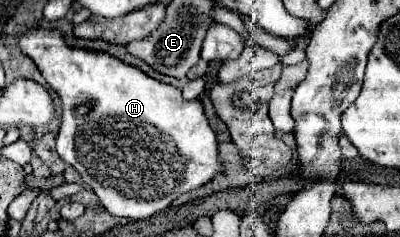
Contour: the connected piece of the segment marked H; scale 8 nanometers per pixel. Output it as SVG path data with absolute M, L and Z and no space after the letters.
M37 28L25 32L19 36L19 48L37 64L45 82L61 100L61 126L55 140L59 158L79 172L107 214L145 220L165 210L177 196L201 188L221 172L219 142L199 100L185 100L179 88L157 82L109 54L69 48L57 30Z

